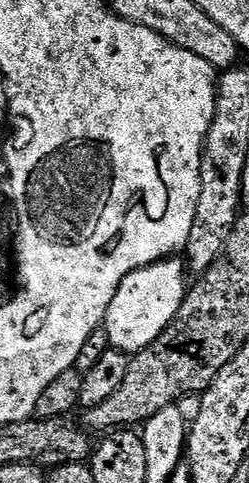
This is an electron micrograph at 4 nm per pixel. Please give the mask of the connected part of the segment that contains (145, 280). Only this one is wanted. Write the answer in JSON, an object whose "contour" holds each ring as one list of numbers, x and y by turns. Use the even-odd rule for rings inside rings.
{"contour":[[176,258,159,260,129,274,118,286,118,294,114,294,114,302,110,302,110,310,102,325,109,335,111,347,119,352,135,354,150,346,150,342,170,326,182,306,186,295,183,275,181,261]]}

